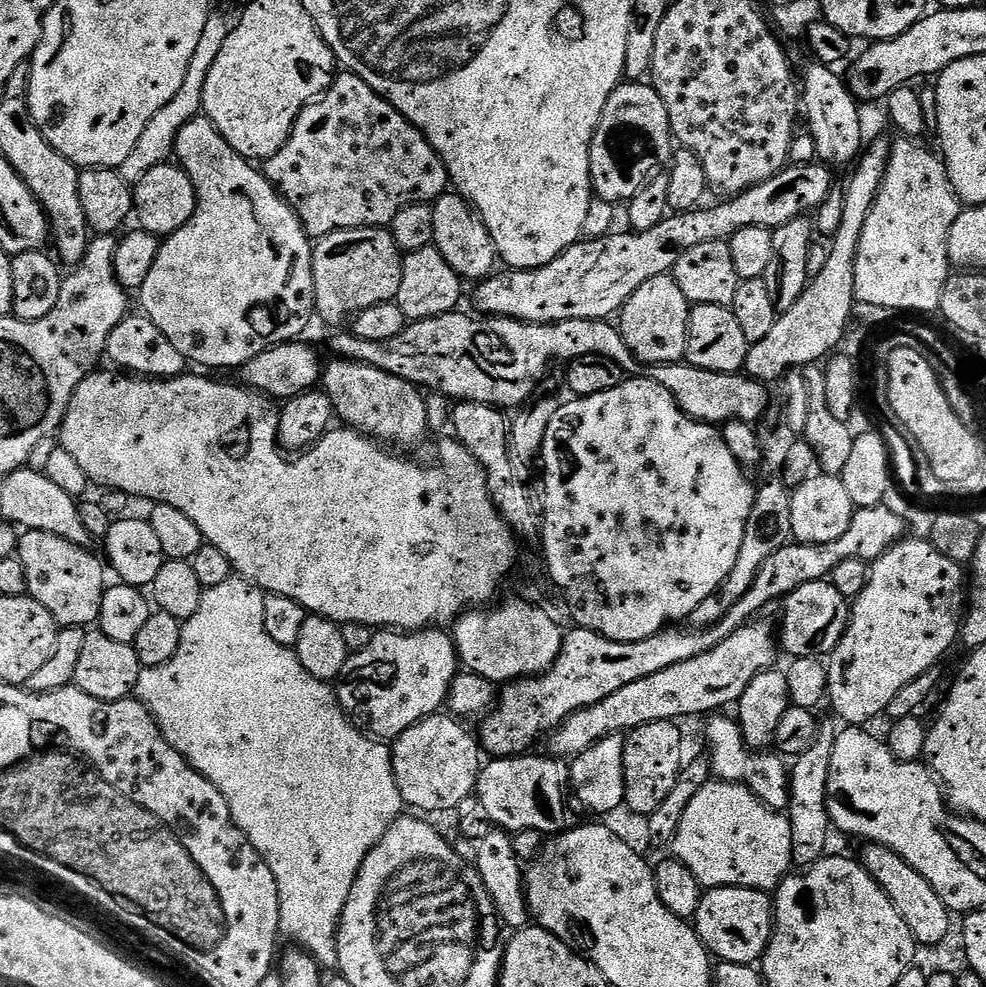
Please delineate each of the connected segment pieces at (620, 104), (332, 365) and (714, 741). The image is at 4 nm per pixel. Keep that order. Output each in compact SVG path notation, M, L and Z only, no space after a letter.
M622 82L610 94L590 146L590 178L593 193L599 199L615 206L632 200L634 194L638 194L638 190L642 190L642 186L647 184L653 175L652 167L659 160L667 161L673 148L674 137L670 118L666 114L666 102L662 102L659 94L652 89L651 83Z
M332 358L322 368L322 390L330 398L333 413L339 419L341 416L347 427L355 428L385 445L408 450L404 448L422 443L430 430L427 404L421 389L394 374L386 374L386 370L378 370L362 362Z
M716 714L709 720L712 721L705 726L704 736L708 739L709 750L712 751L711 771L719 779L728 780L731 784L744 784L768 808L787 809L790 772L785 761L779 755L749 748L735 719L727 720L724 714Z

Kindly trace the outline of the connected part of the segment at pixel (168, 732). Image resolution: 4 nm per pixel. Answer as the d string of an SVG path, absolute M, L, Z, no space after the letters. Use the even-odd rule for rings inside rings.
M233 578L222 582L222 586L205 588L202 602L198 602L198 610L194 610L190 619L183 621L182 642L178 642L178 654L174 654L174 658L170 658L170 662L162 666L141 668L134 692L140 703L146 705L156 719L156 725L162 730L166 742L170 742L170 746L174 746L178 754L185 756L194 770L198 770L206 779L214 782L214 786L218 786L222 798L226 798L230 806L234 822L244 831L246 838L250 838L254 850L262 854L266 866L270 866L270 874L274 874L274 882L278 882L281 933L296 943L293 945L313 956L321 969L335 969L338 965L336 935L340 929L340 915L350 898L350 890L354 886L358 870L366 854L382 839L386 830L390 830L392 823L405 811L406 805L394 778L391 747L353 724L336 696L336 688L331 683L314 678L314 674L304 669L293 649L278 646L278 642L274 642L270 634L266 634L266 626L262 622L264 598L265 593L243 578Z

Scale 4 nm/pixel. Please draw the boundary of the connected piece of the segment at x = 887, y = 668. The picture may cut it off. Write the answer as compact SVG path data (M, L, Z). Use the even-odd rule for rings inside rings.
M905 538L896 544L888 552L882 553L877 560L871 561L868 570L868 584L862 590L862 594L858 594L851 601L850 611L848 613L848 625L842 634L842 638L838 642L838 646L830 653L830 659L827 661L828 669L828 694L827 699L832 700L832 708L845 721L848 726L864 726L867 720L872 720L876 715L887 713L890 702L894 698L894 694L898 694L898 690L902 690L910 682L914 682L914 678L918 678L922 674L933 671L937 666L936 663L947 654L952 648L952 643L957 643L962 627L962 617L966 612L966 572L963 567L954 562L950 562L950 558L943 557L938 554L938 550L934 550L931 539L911 540Z

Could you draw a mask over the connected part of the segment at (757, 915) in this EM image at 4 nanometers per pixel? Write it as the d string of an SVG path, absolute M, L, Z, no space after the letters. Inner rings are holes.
M710 888L700 897L694 927L700 941L717 961L755 965L772 938L774 900L759 888Z

